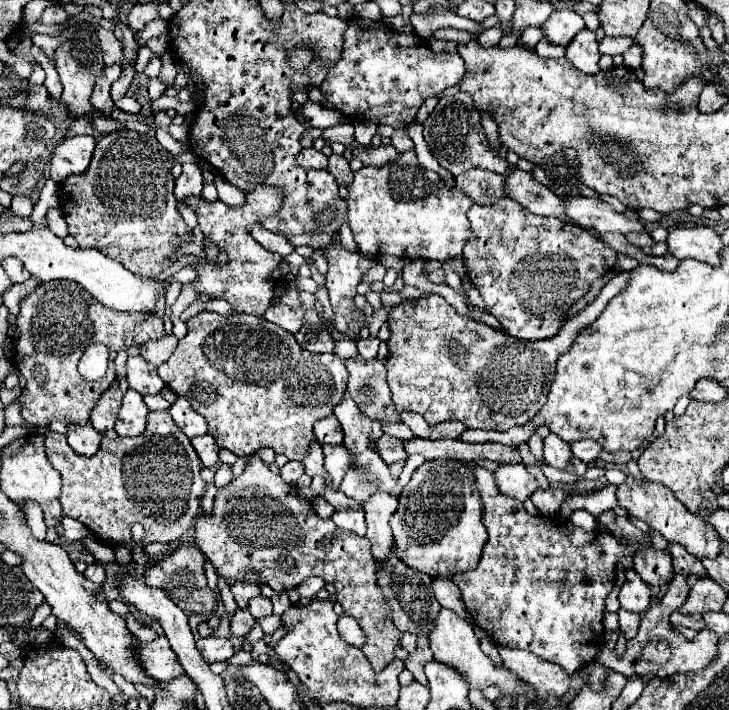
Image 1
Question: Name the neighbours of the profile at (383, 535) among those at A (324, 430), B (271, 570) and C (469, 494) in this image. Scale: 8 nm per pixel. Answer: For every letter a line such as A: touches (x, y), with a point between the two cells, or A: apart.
A: apart
B: touches (370, 549)
C: touches (390, 525)

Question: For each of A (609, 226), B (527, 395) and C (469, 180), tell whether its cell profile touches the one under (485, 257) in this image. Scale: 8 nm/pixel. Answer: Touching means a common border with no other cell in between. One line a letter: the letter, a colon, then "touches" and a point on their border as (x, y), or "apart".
A: touches (581, 226)
B: touches (533, 340)
C: touches (490, 205)

